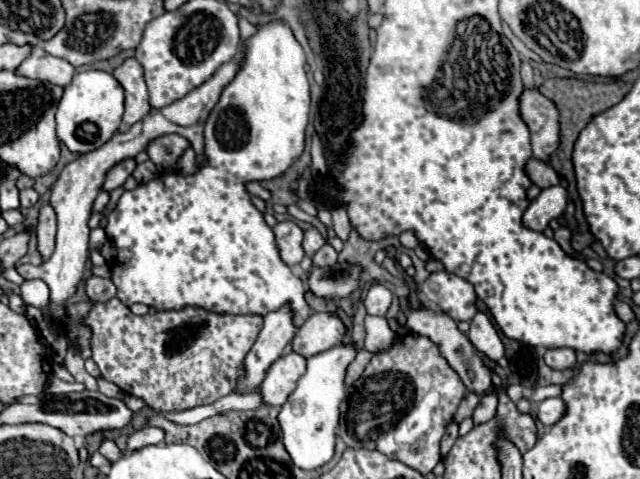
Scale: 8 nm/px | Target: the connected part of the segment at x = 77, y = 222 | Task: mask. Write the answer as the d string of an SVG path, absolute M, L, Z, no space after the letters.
M240 18L240 40L242 40L242 46L238 50L238 54L226 62L224 66L220 66L216 70L216 74L206 80L202 86L198 86L196 90L188 92L182 100L176 100L174 104L170 106L164 106L164 108L154 108L150 110L140 122L136 122L136 126L132 126L128 132L116 132L110 142L106 142L104 146L96 148L94 152L88 152L88 154L82 154L78 156L74 162L66 164L60 178L56 180L54 188L52 188L52 196L50 196L50 206L54 208L56 216L58 216L58 234L56 234L56 250L52 254L52 258L48 262L42 262L40 266L32 266L32 264L20 264L16 266L18 274L22 278L40 278L48 284L50 288L50 316L54 320L64 320L66 318L66 312L64 312L64 306L62 302L68 300L74 292L76 292L76 286L78 282L82 280L82 274L84 274L84 266L88 262L88 234L90 234L90 228L88 228L88 218L92 214L92 202L96 198L96 194L100 192L100 182L104 182L104 174L120 160L124 158L134 158L138 152L144 150L144 146L148 146L148 142L152 138L158 138L158 136L164 136L164 134L180 134L184 136L196 150L196 162L202 164L204 162L204 156L202 156L202 146L204 146L204 124L206 124L206 118L210 114L210 110L216 106L216 102L220 100L220 94L222 90L234 80L234 76L238 74L238 70L242 68L242 62L244 62L244 42L248 38L252 38L256 34L256 26L252 26L246 18Z

